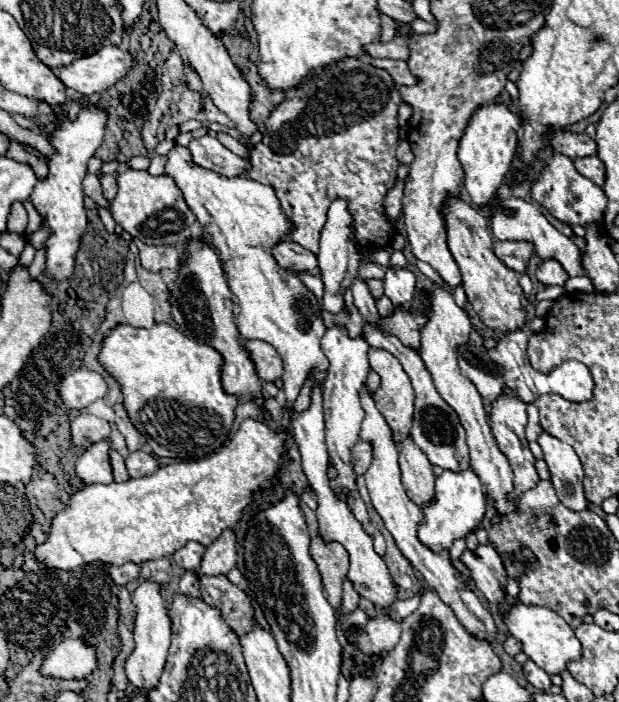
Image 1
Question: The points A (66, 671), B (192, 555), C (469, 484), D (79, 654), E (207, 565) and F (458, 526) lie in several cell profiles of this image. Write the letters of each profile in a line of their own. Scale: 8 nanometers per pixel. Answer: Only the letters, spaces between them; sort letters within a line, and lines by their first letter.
A D
B
C F
E

